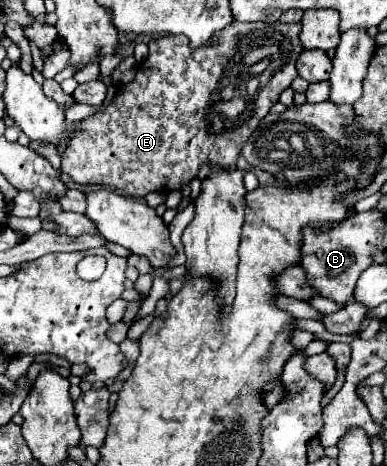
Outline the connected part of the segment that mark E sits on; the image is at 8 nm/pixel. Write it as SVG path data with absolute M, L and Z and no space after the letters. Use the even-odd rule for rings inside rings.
M232 22L214 34L210 46L202 48L190 48L182 34L150 40L150 54L136 66L134 80L120 84L110 106L76 126L74 138L62 154L62 172L84 186L108 186L132 198L144 198L148 192L180 190L182 184L196 178L202 164L234 166L252 128L298 76L296 60L304 50L300 30L302 22ZM240 82L244 82L244 98L238 94Z

